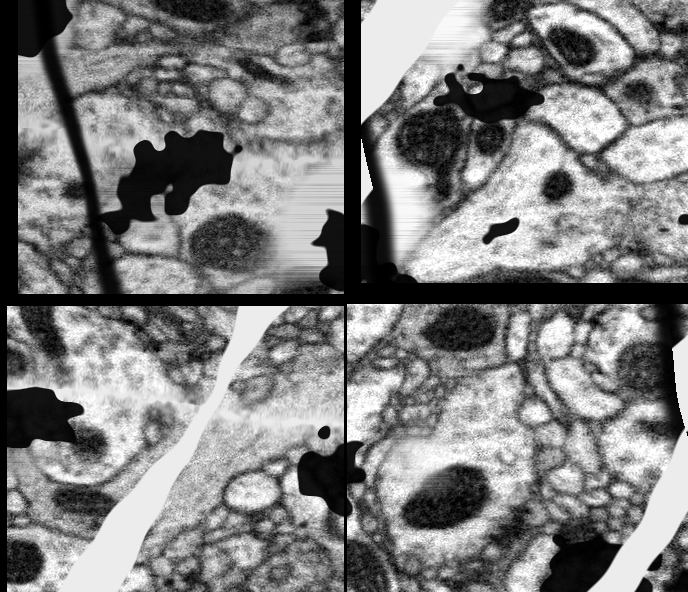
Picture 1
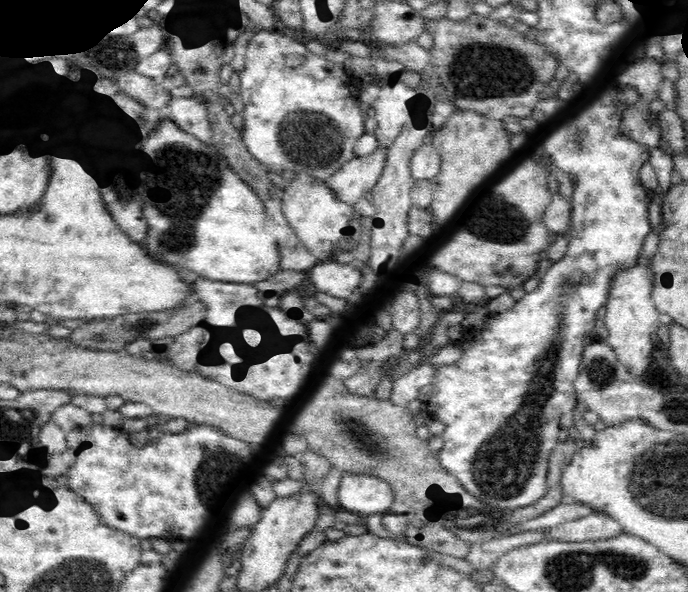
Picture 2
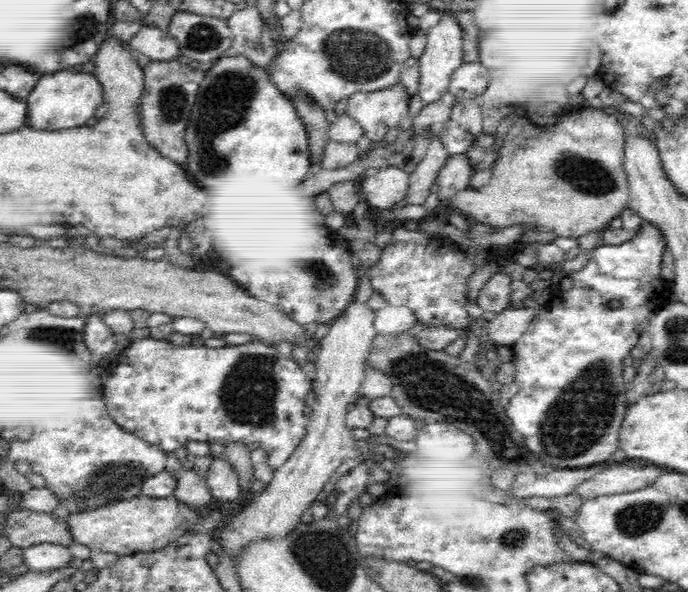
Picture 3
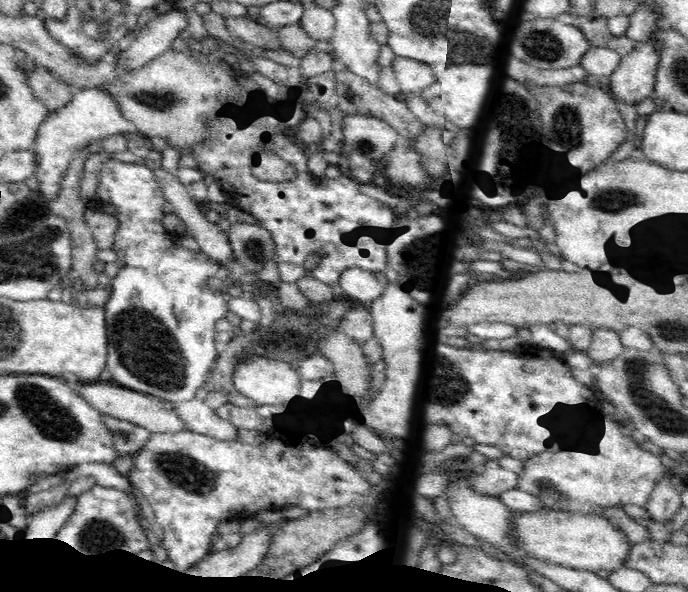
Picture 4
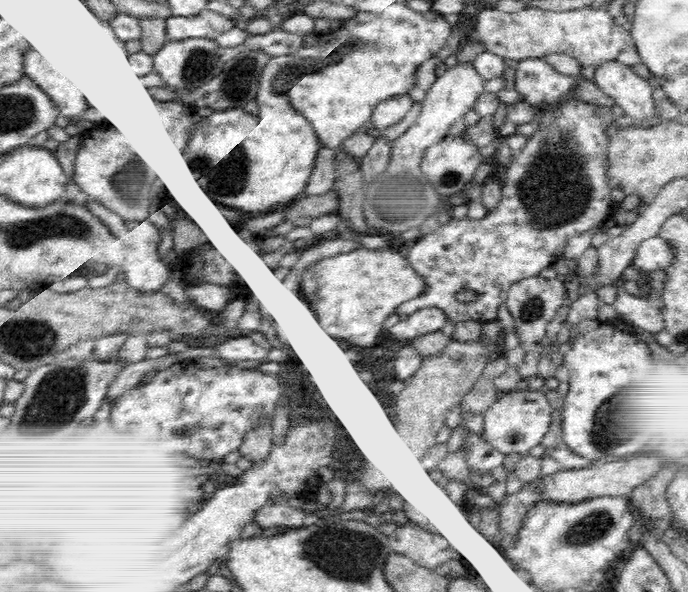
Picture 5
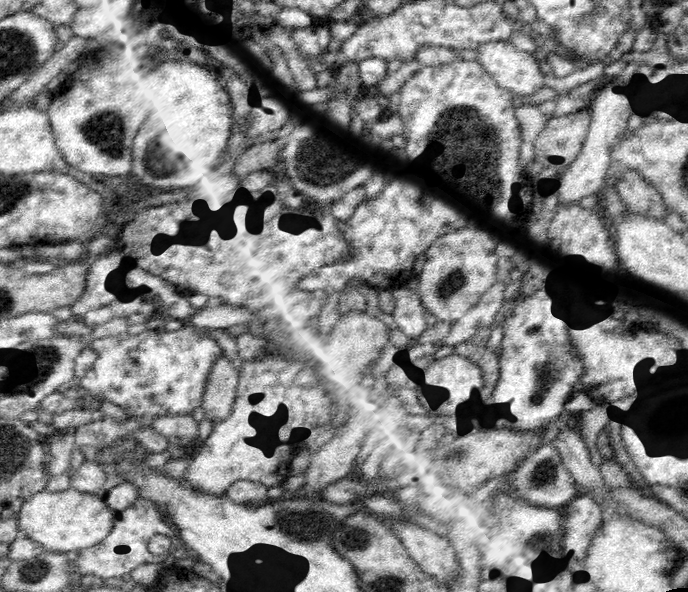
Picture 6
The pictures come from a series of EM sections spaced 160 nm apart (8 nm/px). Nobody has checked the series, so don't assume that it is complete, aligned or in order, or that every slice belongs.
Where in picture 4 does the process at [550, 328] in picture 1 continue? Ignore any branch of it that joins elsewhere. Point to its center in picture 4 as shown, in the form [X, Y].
[351, 39]

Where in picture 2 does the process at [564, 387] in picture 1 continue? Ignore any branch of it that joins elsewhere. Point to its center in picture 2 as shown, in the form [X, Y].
[360, 175]

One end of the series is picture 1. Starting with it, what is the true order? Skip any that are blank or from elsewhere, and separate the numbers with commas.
1, 2, 3, 4, 5, 6

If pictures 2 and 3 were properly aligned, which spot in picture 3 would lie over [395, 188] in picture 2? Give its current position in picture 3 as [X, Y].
[441, 107]

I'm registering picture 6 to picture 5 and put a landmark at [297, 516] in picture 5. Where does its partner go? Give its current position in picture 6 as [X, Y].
[261, 491]

